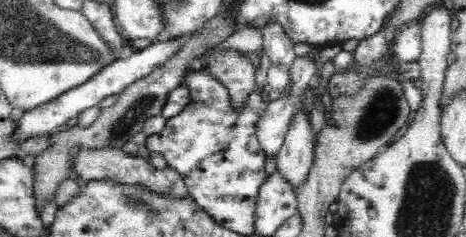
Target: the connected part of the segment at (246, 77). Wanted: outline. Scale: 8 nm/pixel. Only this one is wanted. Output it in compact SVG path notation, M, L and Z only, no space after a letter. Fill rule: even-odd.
M209 52L211 55L201 64L193 68L197 71L207 69L216 81L228 89L229 97L233 102L235 111L243 111L251 94L257 92L255 82L255 69L247 56L241 52Z

